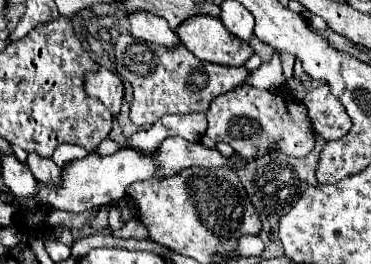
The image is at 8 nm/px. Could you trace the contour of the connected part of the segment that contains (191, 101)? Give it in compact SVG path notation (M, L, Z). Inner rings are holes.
M120 34L114 42L116 50L116 70L134 88L134 104L130 108L130 120L136 126L152 126L164 114L192 114L206 112L210 102L244 84L250 76L246 66L232 68L214 62L206 62L190 54L188 48L178 44L176 48L166 48L152 42L142 42L130 34Z

